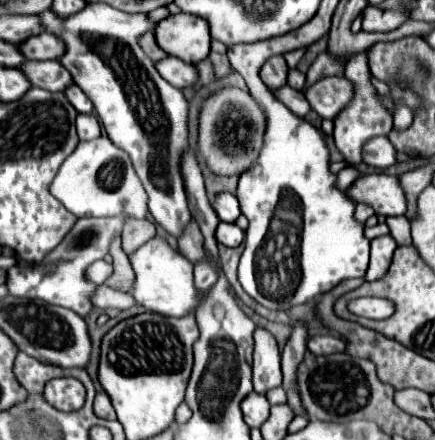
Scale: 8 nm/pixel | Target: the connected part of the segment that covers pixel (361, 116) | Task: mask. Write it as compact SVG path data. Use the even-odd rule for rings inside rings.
M360 51L348 59L348 65L344 67L344 75L350 81L356 81L356 101L352 101L352 105L348 105L348 109L344 109L344 113L340 113L340 117L334 119L334 143L348 163L360 163L362 161L362 145L374 135L388 135L393 127L393 117L376 96L376 89L370 81L372 75L368 69L366 51Z

